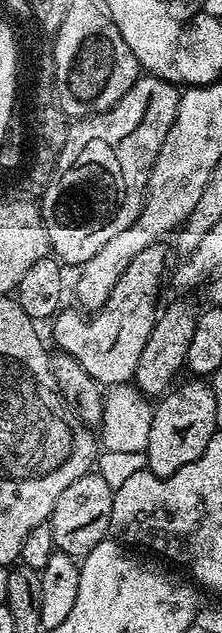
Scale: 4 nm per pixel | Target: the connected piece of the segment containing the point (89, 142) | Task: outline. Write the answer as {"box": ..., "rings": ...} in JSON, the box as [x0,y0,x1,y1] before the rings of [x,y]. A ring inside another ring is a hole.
{"box":[39,77,180,269],"rings":[[[138,77],[135,85],[131,85],[131,89],[127,89],[127,93],[123,93],[123,97],[111,109],[107,109],[98,115],[86,115],[78,118],[68,128],[65,144],[63,144],[56,161],[56,174],[52,176],[48,183],[44,184],[42,191],[45,192],[42,193],[41,199],[39,198],[41,220],[45,222],[47,237],[49,238],[49,250],[62,264],[68,265],[70,263],[73,269],[80,268],[81,264],[91,261],[91,257],[95,257],[95,253],[99,253],[99,249],[103,249],[103,245],[107,245],[107,241],[111,241],[111,237],[123,233],[123,229],[130,227],[139,217],[141,206],[145,203],[145,190],[147,189],[147,181],[151,177],[151,169],[159,157],[159,149],[163,149],[163,141],[167,141],[167,133],[177,116],[180,100],[178,88],[169,80],[156,77]]]}

